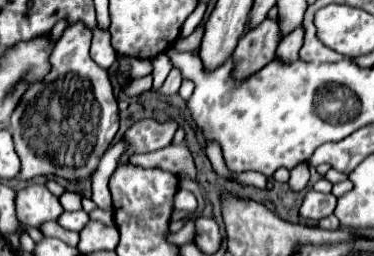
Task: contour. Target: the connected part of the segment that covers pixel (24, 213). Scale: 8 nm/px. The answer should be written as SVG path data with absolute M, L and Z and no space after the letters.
M29 185L17 193L17 219L25 225L39 227L45 221L55 221L63 207L45 185Z

